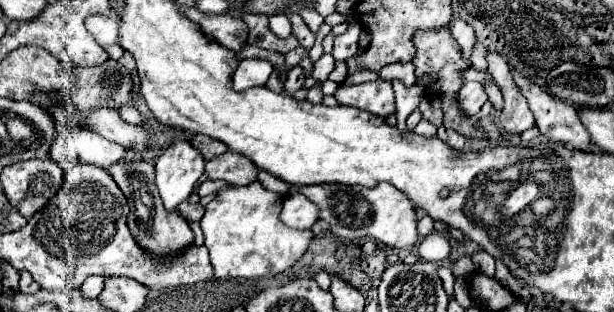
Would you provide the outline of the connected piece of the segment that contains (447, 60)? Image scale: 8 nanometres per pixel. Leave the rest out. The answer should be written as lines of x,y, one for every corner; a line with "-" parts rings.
432,29
432,31
420,31
416,33
414,37
414,43
416,43
416,57
412,59
414,67
416,67
416,79
420,77
428,77
428,85
426,85
426,95
430,97
438,97
442,101
442,113
444,113
444,125
448,129
454,129
470,139
484,139
486,133
476,125
472,123
466,113
462,111
462,107
458,105
458,91
460,87
464,85
464,79
462,79
462,73
470,67
464,57
462,57
462,51
458,47
458,43
454,41
450,29

